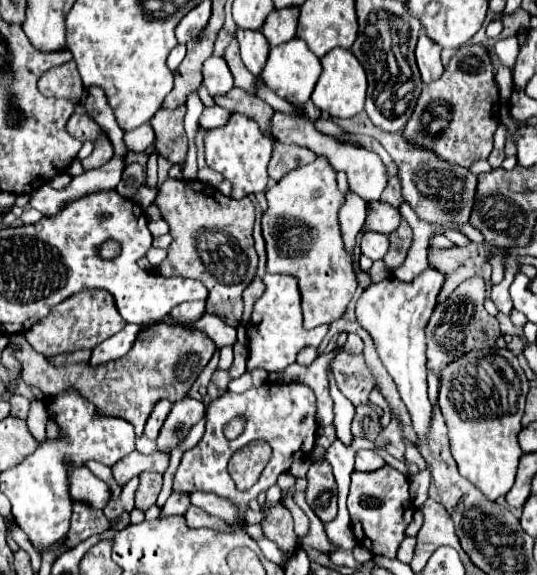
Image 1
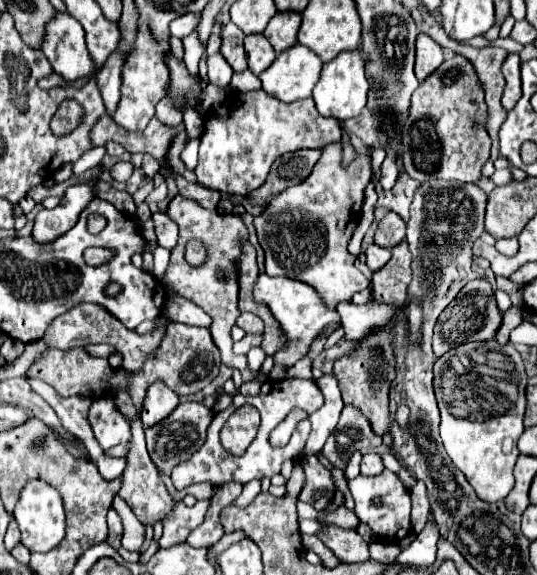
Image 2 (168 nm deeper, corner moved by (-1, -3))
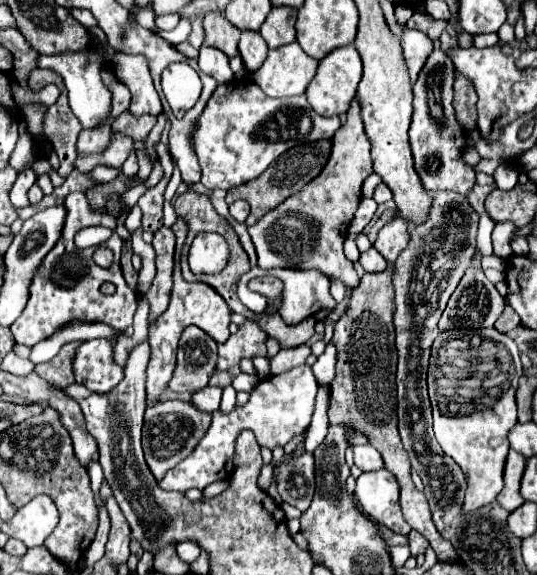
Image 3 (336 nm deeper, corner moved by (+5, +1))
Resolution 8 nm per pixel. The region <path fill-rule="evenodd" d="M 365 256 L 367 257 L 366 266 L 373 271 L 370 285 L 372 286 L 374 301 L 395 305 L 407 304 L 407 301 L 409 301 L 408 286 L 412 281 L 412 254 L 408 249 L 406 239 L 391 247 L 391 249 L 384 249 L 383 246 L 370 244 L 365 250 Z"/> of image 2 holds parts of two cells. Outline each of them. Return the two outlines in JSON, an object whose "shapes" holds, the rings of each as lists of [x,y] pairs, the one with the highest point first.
{"shapes":[[[[406,239],[391,247],[391,259],[380,270],[373,272],[370,281],[374,301],[407,304],[408,286],[412,281],[412,254]]],[[[370,244],[365,250],[365,256],[367,257],[366,266],[375,272],[386,266],[392,255],[390,249],[384,249],[383,246],[377,244]]]]}

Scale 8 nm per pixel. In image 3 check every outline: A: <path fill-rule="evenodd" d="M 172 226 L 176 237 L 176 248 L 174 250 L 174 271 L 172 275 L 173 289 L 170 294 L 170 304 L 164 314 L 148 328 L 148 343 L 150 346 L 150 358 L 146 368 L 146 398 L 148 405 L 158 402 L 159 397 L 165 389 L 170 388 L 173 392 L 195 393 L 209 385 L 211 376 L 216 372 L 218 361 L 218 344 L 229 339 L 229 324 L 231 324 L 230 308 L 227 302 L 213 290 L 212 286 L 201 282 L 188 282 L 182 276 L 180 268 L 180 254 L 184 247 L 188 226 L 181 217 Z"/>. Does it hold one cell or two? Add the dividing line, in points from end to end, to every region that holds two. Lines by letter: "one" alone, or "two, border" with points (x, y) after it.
A: two, border (218, 343), (197, 325), (187, 325), (177, 342), (175, 367), (168, 387)

